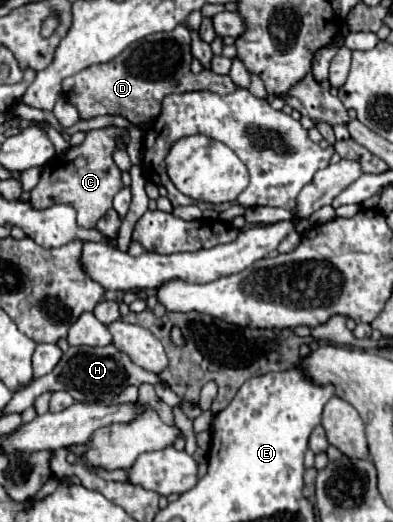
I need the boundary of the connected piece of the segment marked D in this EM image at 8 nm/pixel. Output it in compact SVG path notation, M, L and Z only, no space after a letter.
M180 24L172 32L150 34L140 42L130 44L112 62L94 64L82 72L64 78L64 96L76 106L82 120L102 114L122 114L134 124L156 118L162 108L162 100L168 94L184 94L194 90L210 90L216 94L230 94L236 90L230 76L220 76L210 70L200 74L190 72L190 30Z

